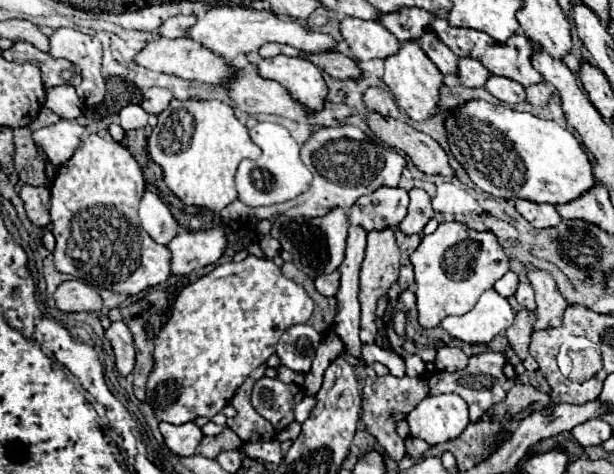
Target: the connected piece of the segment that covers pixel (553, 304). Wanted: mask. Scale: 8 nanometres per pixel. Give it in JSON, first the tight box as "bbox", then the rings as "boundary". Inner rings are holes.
{"bbox":[527,268,569,330],"boundary":[[[529,268],[527,278],[529,278],[529,282],[531,282],[533,290],[535,290],[535,300],[537,300],[535,330],[545,330],[545,328],[559,326],[561,318],[563,318],[563,310],[569,304],[561,296],[553,276],[549,272],[545,272],[545,270]]]}

